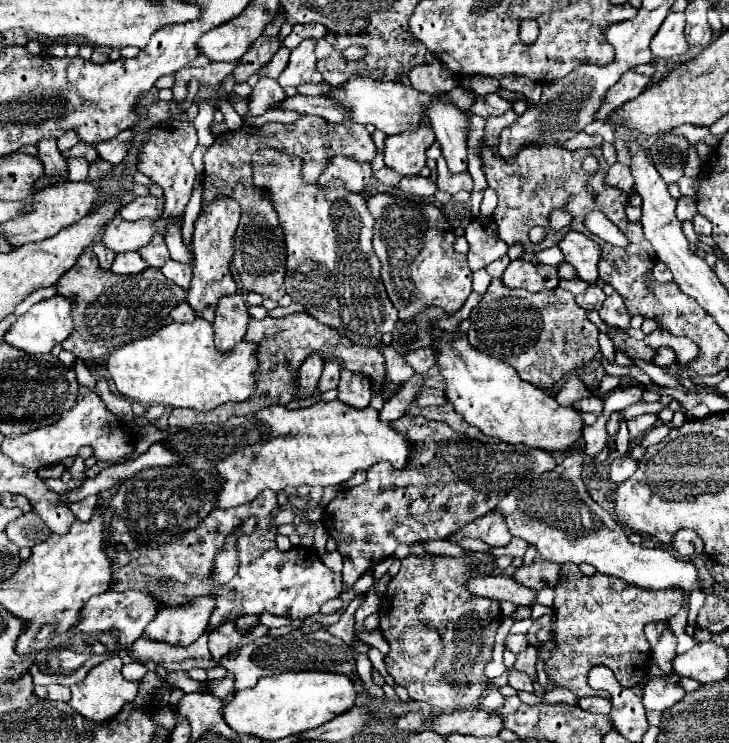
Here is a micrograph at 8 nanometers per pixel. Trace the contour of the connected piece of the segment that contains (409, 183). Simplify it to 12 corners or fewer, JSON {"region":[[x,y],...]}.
{"region":[[406,176],[398,190],[430,198],[438,188],[430,178]]}

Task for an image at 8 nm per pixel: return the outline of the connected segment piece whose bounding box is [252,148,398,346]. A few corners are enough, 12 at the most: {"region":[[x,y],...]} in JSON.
{"region":[[252,156],[286,234],[286,292],[356,344],[398,314],[362,194]]}

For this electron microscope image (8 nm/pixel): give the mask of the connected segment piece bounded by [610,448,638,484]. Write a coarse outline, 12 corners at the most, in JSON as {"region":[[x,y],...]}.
{"region":[[632,448],[622,460],[610,464],[610,480],[624,482],[634,474],[638,460],[634,460]]}

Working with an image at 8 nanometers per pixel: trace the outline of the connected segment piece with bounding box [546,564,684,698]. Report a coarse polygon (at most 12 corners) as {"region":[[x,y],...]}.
{"region":[[562,566],[554,586],[556,686],[578,698],[596,664],[636,686],[644,626],[680,610],[682,588],[644,590]]}

